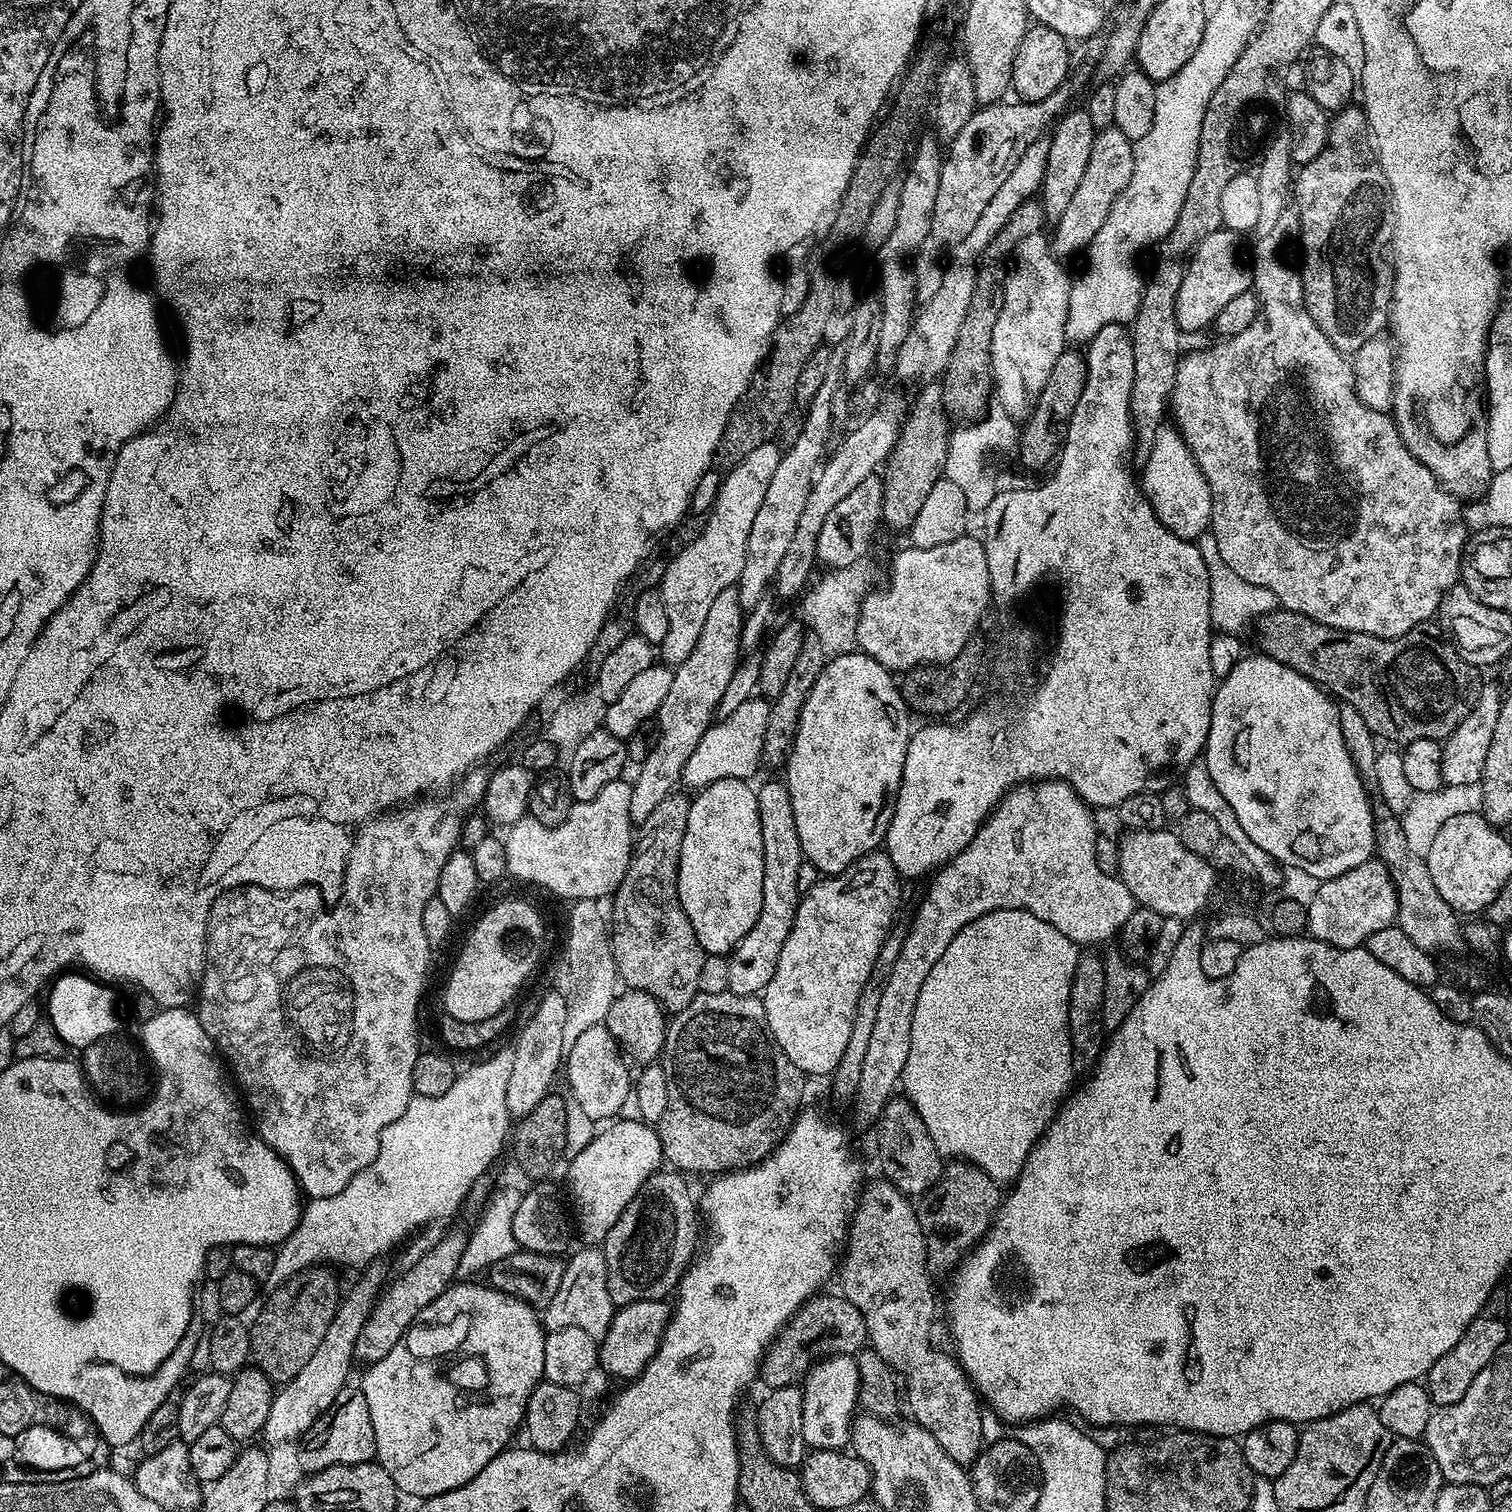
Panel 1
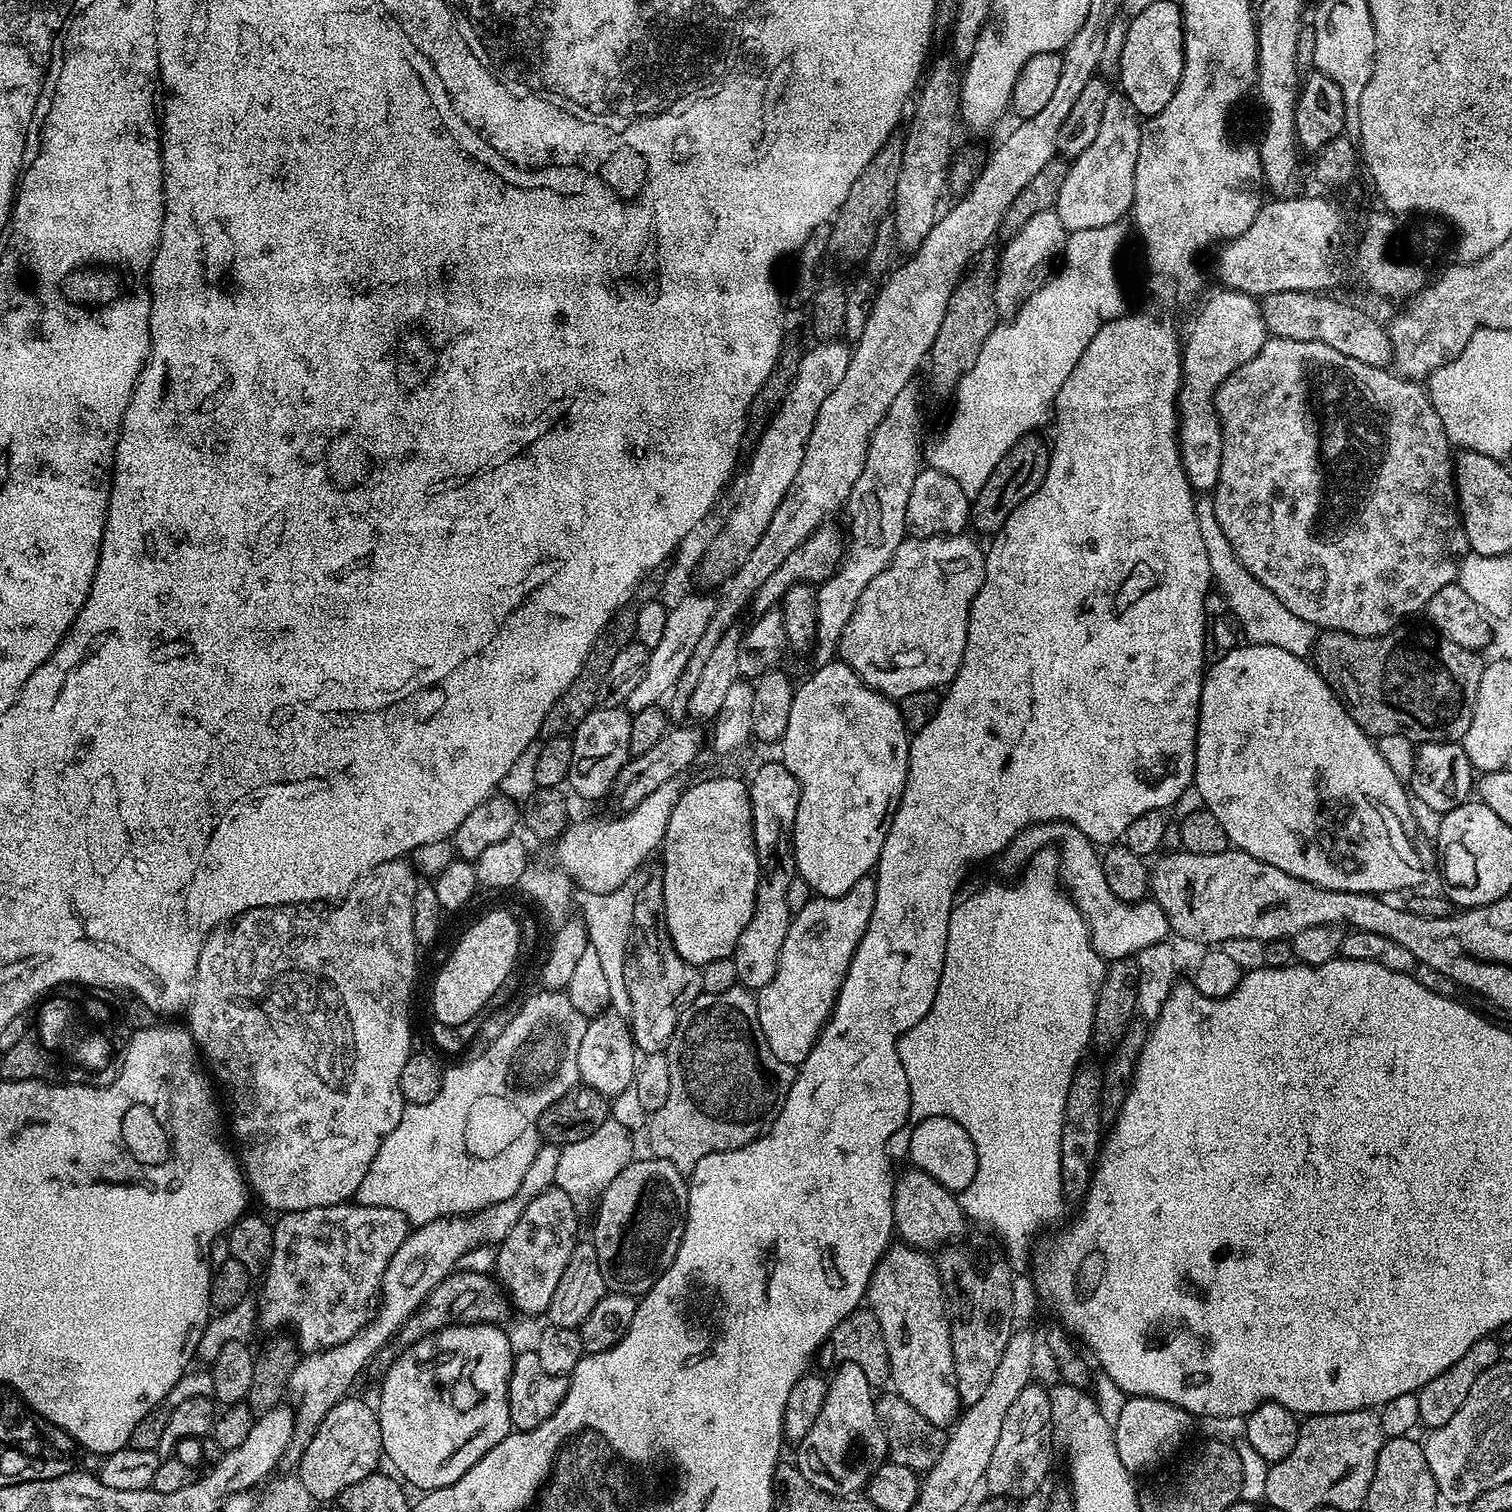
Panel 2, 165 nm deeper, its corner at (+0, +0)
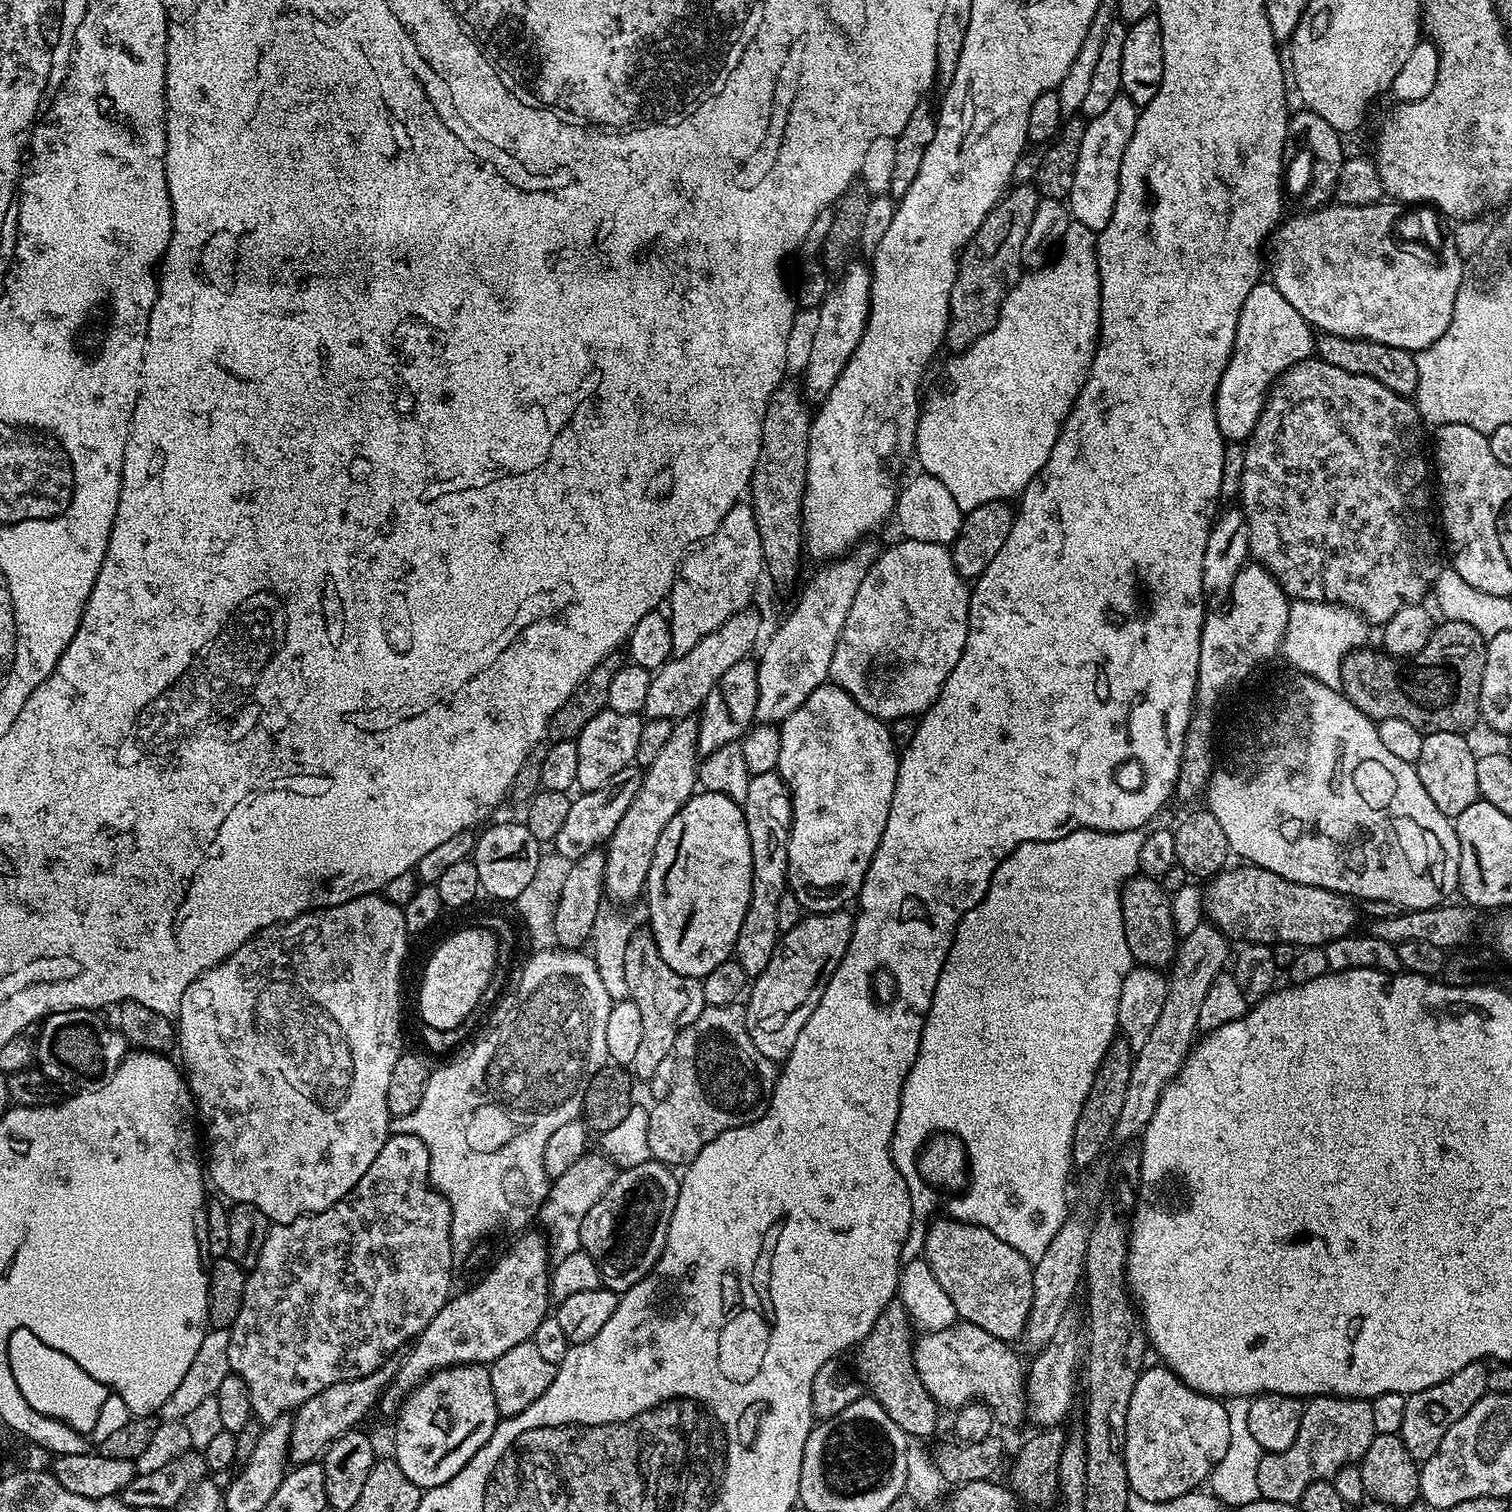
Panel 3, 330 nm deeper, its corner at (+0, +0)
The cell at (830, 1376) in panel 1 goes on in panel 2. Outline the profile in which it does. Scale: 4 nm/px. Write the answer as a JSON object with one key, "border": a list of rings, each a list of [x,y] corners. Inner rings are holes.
{"border":[[[841,1363],[839,1367],[828,1380],[826,1402],[822,1402],[810,1434],[795,1445],[794,1463],[818,1490],[852,1498],[867,1489],[868,1481],[889,1459],[889,1454],[886,1434],[876,1412],[877,1397],[872,1384],[866,1382],[862,1366]]]}

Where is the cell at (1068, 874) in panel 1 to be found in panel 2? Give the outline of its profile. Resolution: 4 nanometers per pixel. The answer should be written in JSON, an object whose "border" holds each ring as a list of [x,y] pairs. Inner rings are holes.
{"border":[[[1053,822],[1050,824],[1031,824],[1022,830],[1003,853],[1010,867],[1020,870],[1037,852],[1052,846],[1057,840],[1058,847],[1058,879],[1066,889],[1069,898],[1076,903],[1076,908],[1082,918],[1088,923],[1088,933],[1092,939],[1094,950],[1105,961],[1135,957],[1136,953],[1146,950],[1146,946],[1163,944],[1169,939],[1170,929],[1168,919],[1155,900],[1145,898],[1129,902],[1118,898],[1114,890],[1106,882],[1104,862],[1097,845],[1086,838],[1073,824],[1067,822]]]}

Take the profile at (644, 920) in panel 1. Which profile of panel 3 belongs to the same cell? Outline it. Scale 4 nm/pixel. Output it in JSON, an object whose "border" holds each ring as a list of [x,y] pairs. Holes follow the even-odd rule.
{"border":[[[648,930],[633,931],[626,946],[625,970],[630,998],[642,1013],[642,1043],[634,1053],[630,1068],[637,1081],[647,1081],[654,1078],[654,1070],[658,1070],[662,1058],[672,1055],[681,1030],[702,1014],[706,1006],[702,983],[695,976],[683,976],[678,970],[670,970],[670,966],[662,962],[656,940]]]}

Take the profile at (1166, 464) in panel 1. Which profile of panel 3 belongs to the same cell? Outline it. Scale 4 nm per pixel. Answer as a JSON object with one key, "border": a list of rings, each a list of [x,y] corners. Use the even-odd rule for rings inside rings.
{"border":[[[1271,282],[1256,284],[1246,302],[1242,302],[1234,350],[1216,387],[1216,421],[1225,441],[1247,441],[1262,414],[1272,385],[1287,368],[1309,359],[1313,352],[1312,325],[1286,302],[1286,298],[1282,298],[1282,294],[1278,294]]]}

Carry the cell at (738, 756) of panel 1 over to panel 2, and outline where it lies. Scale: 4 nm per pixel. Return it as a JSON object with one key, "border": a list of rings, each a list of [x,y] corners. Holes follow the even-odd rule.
{"border":[[[677,778],[658,786],[654,794],[642,798],[638,806],[629,812],[621,812],[617,820],[580,820],[569,823],[560,839],[555,841],[555,863],[572,880],[577,889],[586,891],[614,891],[625,887],[627,881],[644,864],[644,859],[664,842],[666,826],[678,798],[686,787],[683,779]]]}

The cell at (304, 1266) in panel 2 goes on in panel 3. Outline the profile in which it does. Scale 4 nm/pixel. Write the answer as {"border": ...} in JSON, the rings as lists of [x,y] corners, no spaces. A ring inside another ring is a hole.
{"border":[[[402,1134],[389,1135],[388,1140],[378,1150],[378,1158],[374,1158],[370,1170],[358,1178],[358,1186],[350,1190],[334,1206],[321,1212],[313,1212],[310,1216],[299,1216],[288,1224],[272,1224],[266,1234],[266,1246],[262,1246],[262,1254],[258,1254],[258,1262],[244,1277],[244,1293],[242,1294],[242,1310],[238,1310],[238,1318],[234,1318],[229,1334],[229,1366],[231,1373],[240,1376],[249,1387],[249,1402],[252,1415],[260,1424],[267,1426],[278,1419],[295,1413],[314,1394],[322,1394],[330,1386],[338,1382],[346,1382],[354,1378],[362,1378],[384,1365],[385,1360],[395,1357],[400,1347],[403,1349],[409,1342],[415,1341],[422,1330],[434,1318],[442,1306],[453,1295],[452,1288],[452,1211],[450,1202],[432,1186],[428,1179],[430,1174],[430,1154],[422,1142],[422,1138]]]}

